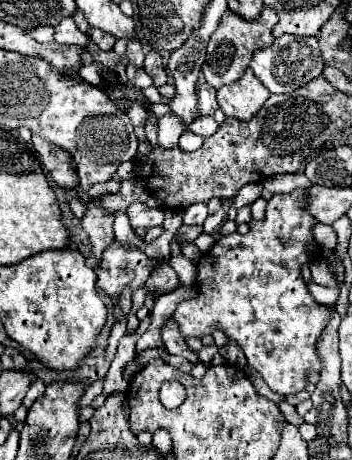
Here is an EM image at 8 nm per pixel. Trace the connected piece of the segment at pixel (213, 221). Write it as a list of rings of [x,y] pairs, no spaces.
[[[221,209],[221,211],[217,211],[215,215],[211,215],[207,221],[205,221],[205,233],[213,233],[215,229],[219,229],[219,225],[225,221],[225,217],[227,217],[227,213]]]

